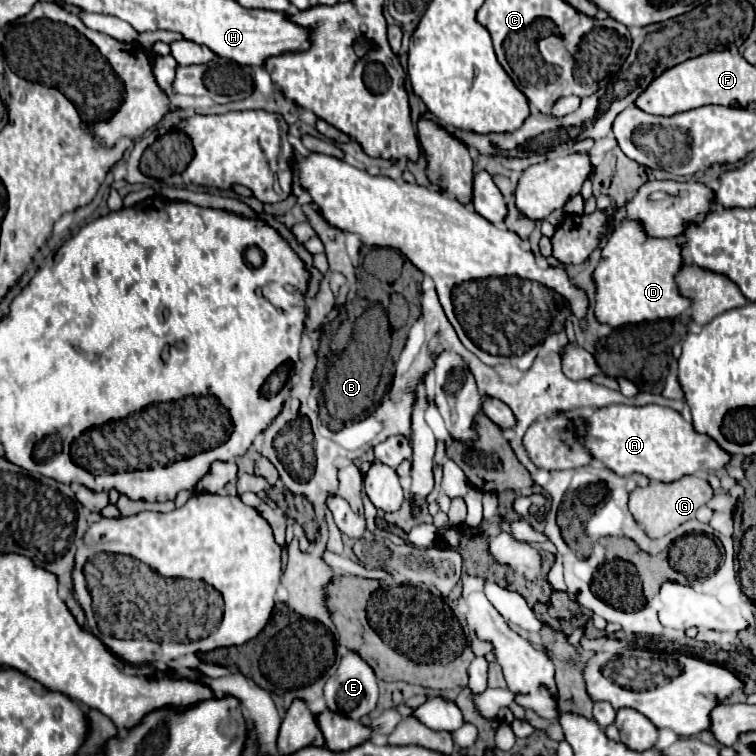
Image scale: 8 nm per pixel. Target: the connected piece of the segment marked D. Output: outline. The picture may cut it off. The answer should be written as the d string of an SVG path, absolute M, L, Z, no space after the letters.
M628 218L610 236L602 250L602 260L594 270L596 278L596 316L612 328L648 320L676 318L690 308L690 298L678 294L676 274L684 266L682 246L674 238L646 238L642 222Z

